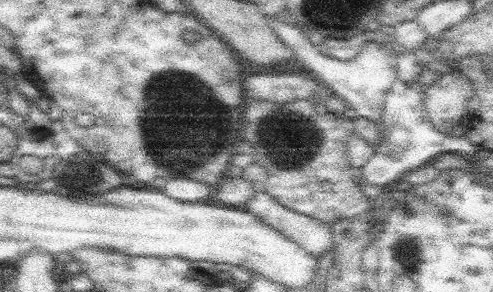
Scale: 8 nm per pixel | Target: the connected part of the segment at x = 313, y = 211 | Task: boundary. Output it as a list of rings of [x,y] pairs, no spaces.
[[[311,97],[291,103],[271,103],[245,99],[249,107],[245,109],[243,137],[255,148],[255,162],[267,170],[267,193],[287,209],[314,217],[331,226],[341,219],[355,218],[367,212],[373,199],[359,189],[358,175],[351,167],[347,155],[347,142],[355,129],[353,120],[329,111],[324,115],[318,114],[315,109],[318,100]]]

